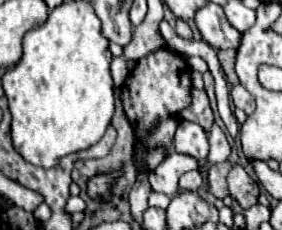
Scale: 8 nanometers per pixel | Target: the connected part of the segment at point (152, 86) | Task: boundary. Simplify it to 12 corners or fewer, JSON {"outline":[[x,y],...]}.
{"outline":[[170,49],[140,59],[122,103],[136,139],[188,107],[190,69]]}

